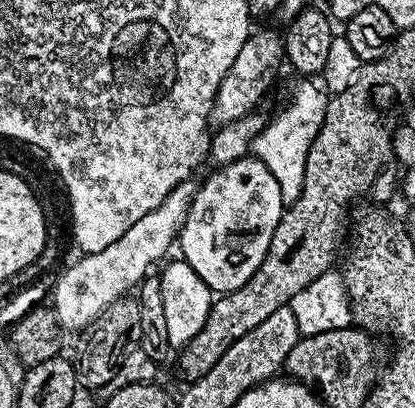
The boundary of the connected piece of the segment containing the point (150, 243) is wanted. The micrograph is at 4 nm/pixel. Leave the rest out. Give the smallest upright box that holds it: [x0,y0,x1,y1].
[53,181,197,332]

